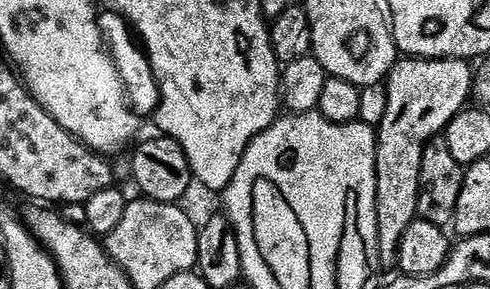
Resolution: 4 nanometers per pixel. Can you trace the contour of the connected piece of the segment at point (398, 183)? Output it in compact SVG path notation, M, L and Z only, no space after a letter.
M403 58L391 69L385 81L387 88L387 109L383 121L377 124L375 146L375 173L377 174L377 242L379 243L379 264L394 265L399 258L399 239L419 215L419 179L421 178L421 154L427 143L436 134L446 129L449 121L462 112L471 96L473 68L466 59L462 60L420 60Z

